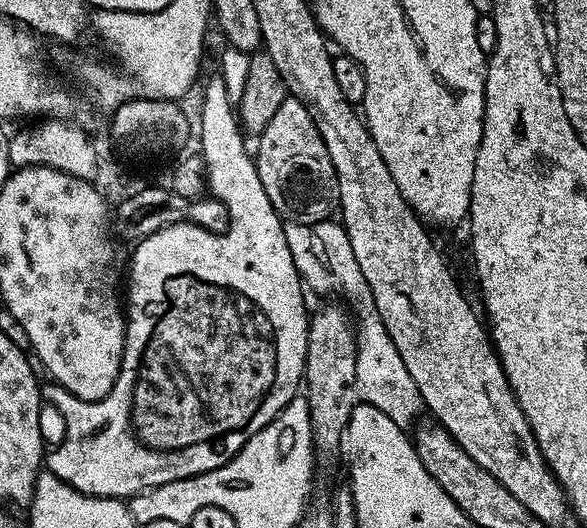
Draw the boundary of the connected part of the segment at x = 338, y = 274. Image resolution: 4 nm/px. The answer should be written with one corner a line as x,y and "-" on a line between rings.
331,219
315,225
300,225
297,221
287,220
284,228
288,251
292,251
292,263
296,263
296,271
299,277
304,279
305,288
311,294
339,293
340,296
346,297
345,304
356,318
356,387
359,398
365,404
376,407
376,411
384,411
384,415
388,415
388,419
392,419
397,425
409,426
409,421
418,412
423,412
422,395
412,375
408,373
408,367
404,365
396,343
392,343
382,322
382,316
378,314
378,308
374,305
374,295
366,282
364,271
360,271
360,263
356,261
352,243
348,243
345,227
337,220

